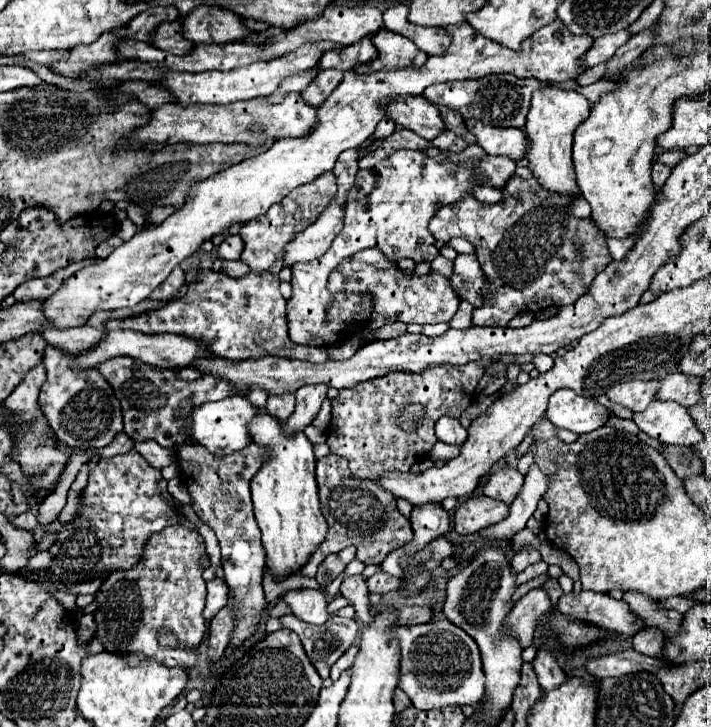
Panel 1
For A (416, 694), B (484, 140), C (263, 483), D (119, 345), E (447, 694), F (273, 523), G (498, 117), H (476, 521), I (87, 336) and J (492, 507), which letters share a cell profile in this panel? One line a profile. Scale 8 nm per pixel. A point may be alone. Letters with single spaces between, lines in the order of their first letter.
A E
B
C F
D
G
H J
I

